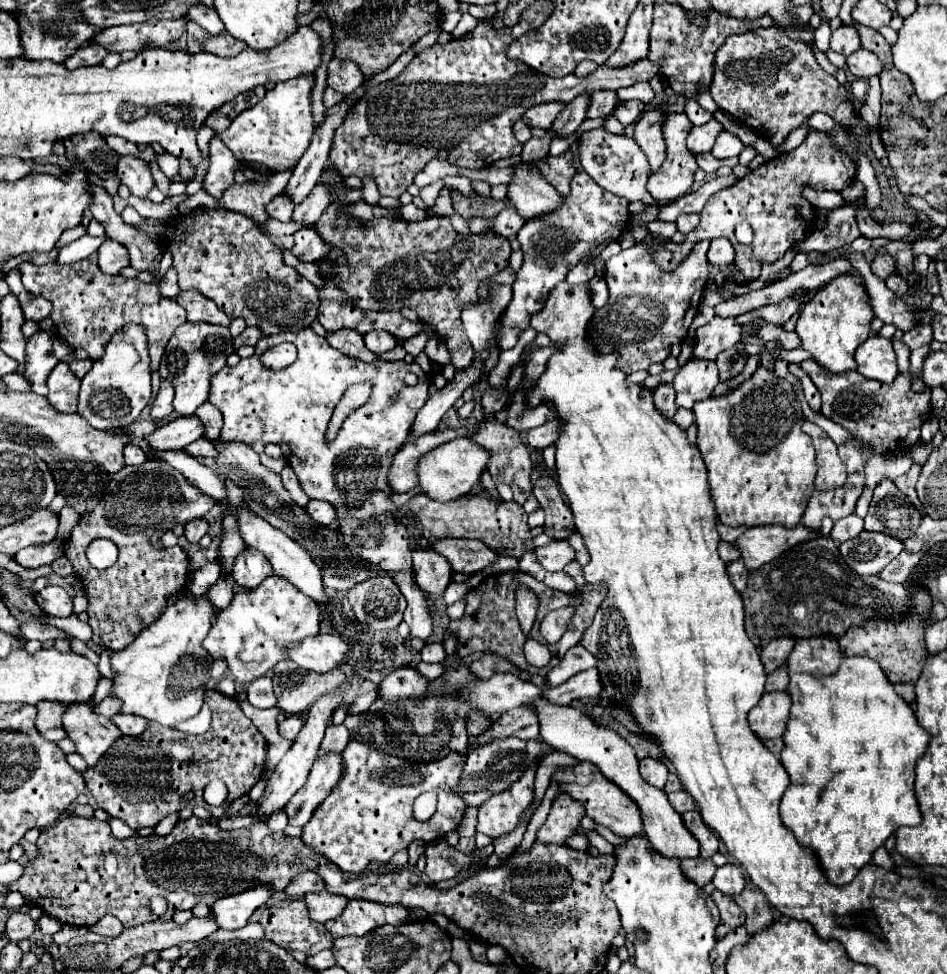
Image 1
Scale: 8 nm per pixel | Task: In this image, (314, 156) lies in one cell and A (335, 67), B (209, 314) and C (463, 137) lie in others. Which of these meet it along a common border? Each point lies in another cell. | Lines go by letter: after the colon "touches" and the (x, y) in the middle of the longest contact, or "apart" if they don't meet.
A: touches (353, 90)
B: apart
C: touches (338, 127)

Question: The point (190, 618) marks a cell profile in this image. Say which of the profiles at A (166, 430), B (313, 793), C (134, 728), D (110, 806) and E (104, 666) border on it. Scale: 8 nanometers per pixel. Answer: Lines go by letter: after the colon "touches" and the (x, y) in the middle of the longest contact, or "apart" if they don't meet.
A: apart
B: apart
C: touches (137, 715)
D: touches (166, 728)
E: touches (110, 665)

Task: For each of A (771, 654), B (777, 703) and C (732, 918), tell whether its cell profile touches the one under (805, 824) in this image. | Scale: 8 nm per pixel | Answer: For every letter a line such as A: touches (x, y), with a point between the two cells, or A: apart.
A: touches (790, 652)
B: touches (789, 713)
C: apart

